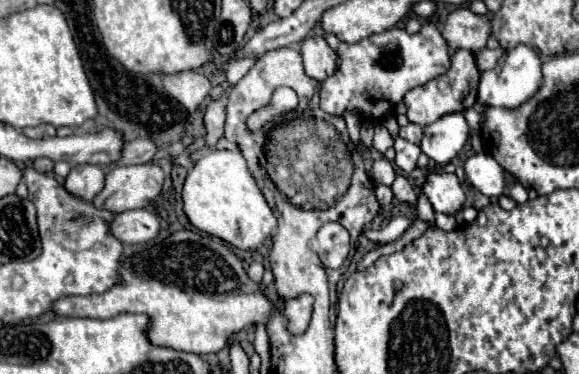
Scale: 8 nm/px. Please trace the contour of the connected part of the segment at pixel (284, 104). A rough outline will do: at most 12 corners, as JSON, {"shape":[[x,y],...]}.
{"shape":[[277,88],[263,108],[247,118],[251,132],[297,110],[293,88]]}

